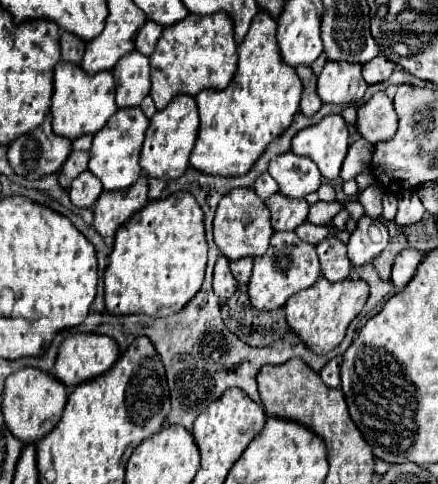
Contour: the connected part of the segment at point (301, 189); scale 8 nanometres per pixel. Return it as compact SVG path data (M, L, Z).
M292 151L286 155L278 155L272 159L268 173L276 179L280 187L280 195L290 197L290 199L300 199L306 197L308 193L318 191L322 185L322 175L308 157L294 155Z

